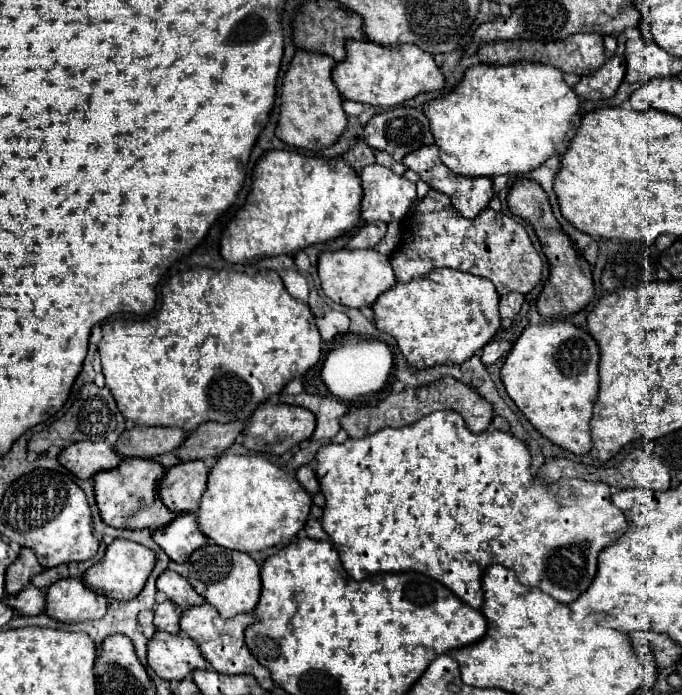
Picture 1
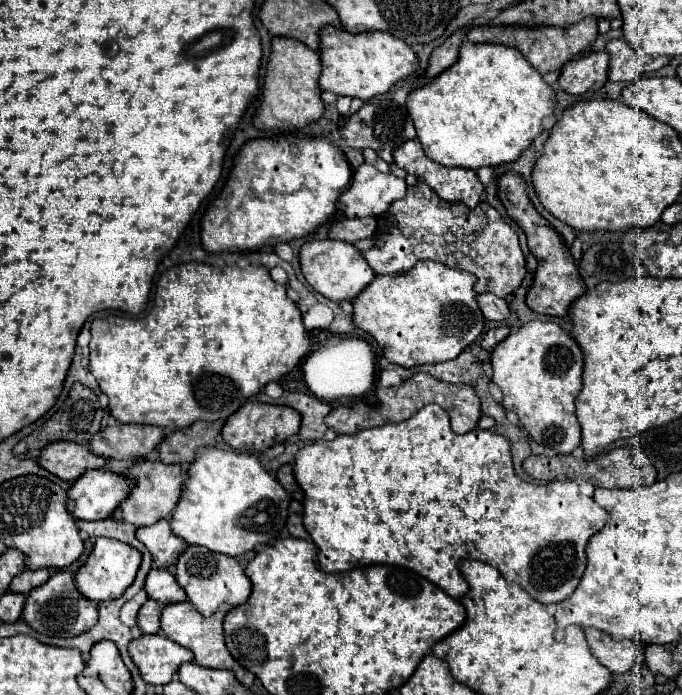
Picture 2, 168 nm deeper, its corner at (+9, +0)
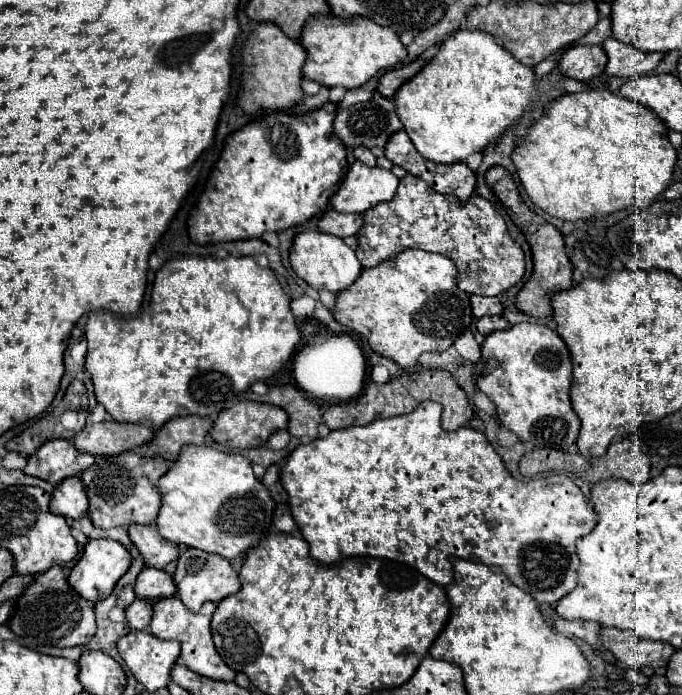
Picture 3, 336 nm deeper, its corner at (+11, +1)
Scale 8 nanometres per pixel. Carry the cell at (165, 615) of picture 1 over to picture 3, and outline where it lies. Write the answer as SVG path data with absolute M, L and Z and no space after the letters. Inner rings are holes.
M135 599L127 609L125 609L125 619L131 629L135 631L147 631L151 623L151 601L147 599Z

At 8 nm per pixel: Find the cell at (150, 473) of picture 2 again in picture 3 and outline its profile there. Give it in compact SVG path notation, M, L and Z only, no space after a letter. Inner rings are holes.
M123 451L123 455L97 457L93 467L85 469L79 479L85 485L89 497L89 519L99 529L113 529L121 525L141 523L153 525L159 513L161 495L157 491L157 481L169 469L167 461L161 457L141 457L135 451Z

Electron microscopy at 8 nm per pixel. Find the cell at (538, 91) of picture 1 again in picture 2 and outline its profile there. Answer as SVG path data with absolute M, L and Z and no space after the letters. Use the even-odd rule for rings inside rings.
M463 42L459 50L459 60L435 78L435 82L409 92L407 112L417 128L417 138L423 144L427 158L443 166L471 168L499 166L519 160L519 156L533 144L533 140L543 132L543 120L553 114L557 106L555 90L543 80L543 76L519 54L515 48L499 44L471 44Z

